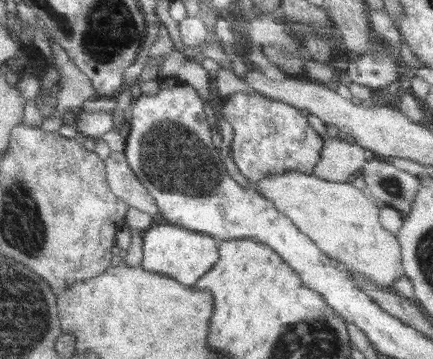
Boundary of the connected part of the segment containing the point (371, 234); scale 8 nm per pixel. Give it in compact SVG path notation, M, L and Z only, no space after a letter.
M287 170L265 176L252 187L271 201L275 210L284 214L331 263L337 263L349 271L357 271L382 287L391 287L395 278L404 275L399 242L394 234L381 226L379 208L363 191L349 182L327 182L312 174Z

